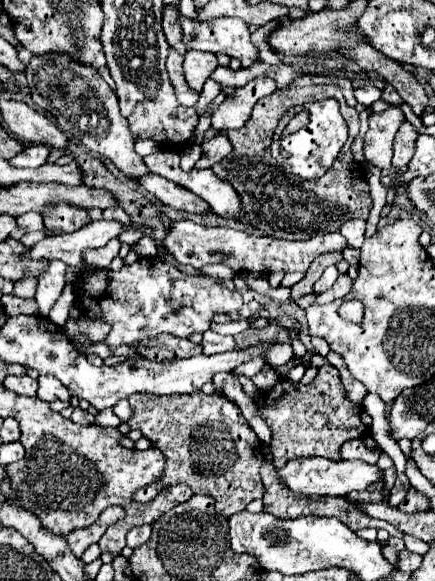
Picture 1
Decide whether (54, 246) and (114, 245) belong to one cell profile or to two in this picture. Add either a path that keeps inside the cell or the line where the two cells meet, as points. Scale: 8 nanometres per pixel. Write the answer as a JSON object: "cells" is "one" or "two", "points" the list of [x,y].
{"cells":"two","points":[[85,263],[83,256],[86,250],[103,248],[104,246],[106,246],[106,244],[108,244],[110,240],[113,240],[114,238],[118,237]]}

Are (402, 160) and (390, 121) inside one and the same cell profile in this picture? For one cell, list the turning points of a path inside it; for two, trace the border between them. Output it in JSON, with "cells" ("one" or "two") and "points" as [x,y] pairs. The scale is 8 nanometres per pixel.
{"cells":"two","points":[[392,166],[393,143],[396,134],[398,133],[398,130],[400,129],[400,126],[402,125],[402,122],[404,122],[405,119]]}

